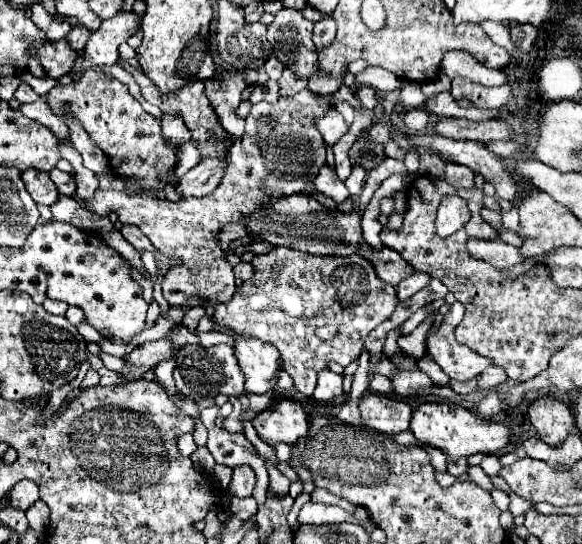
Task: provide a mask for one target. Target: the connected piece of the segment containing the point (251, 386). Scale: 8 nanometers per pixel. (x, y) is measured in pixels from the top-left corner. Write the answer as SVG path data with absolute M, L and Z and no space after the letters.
M253 337L235 339L233 349L239 367L245 375L245 391L257 395L271 391L277 383L279 369L281 369L279 351L273 345Z

